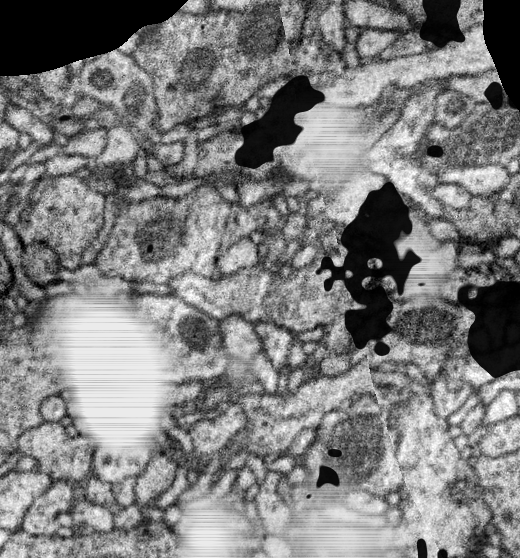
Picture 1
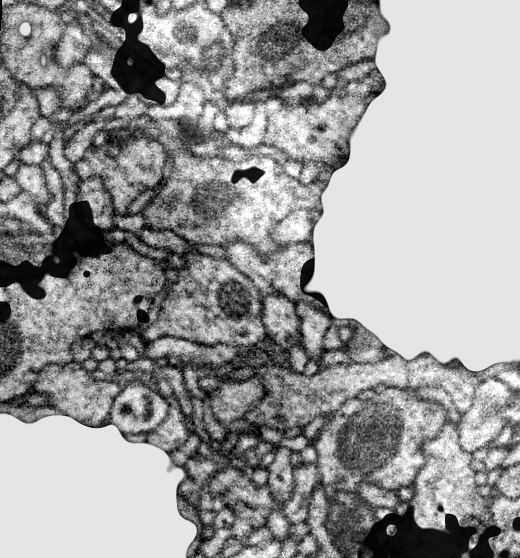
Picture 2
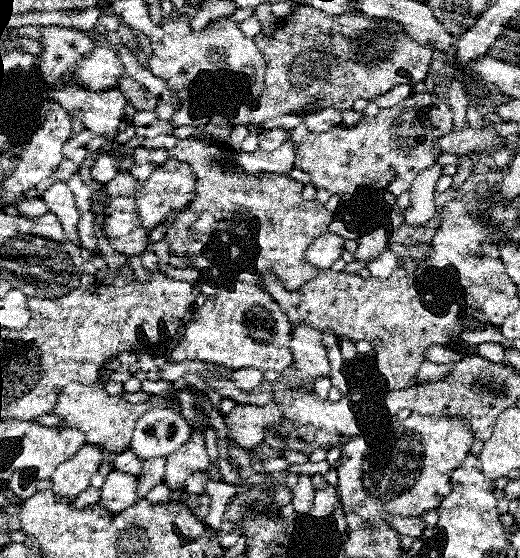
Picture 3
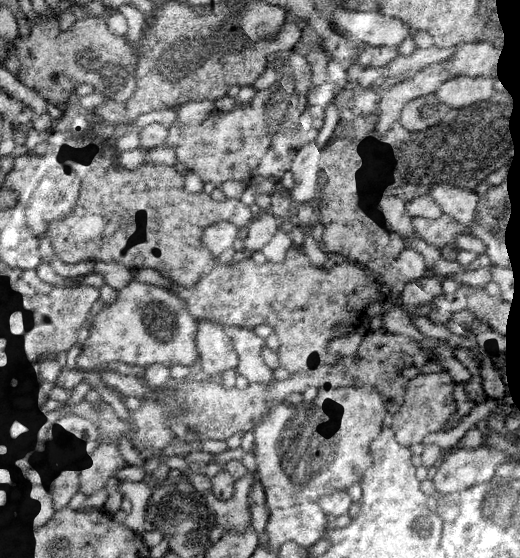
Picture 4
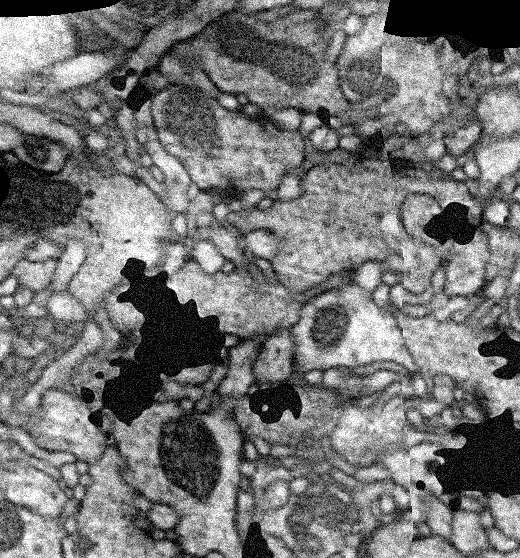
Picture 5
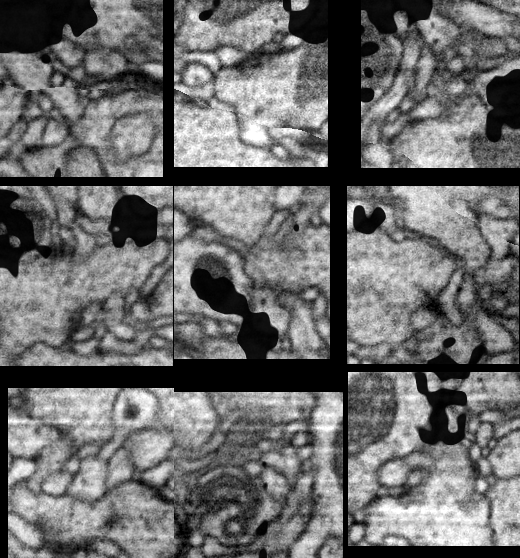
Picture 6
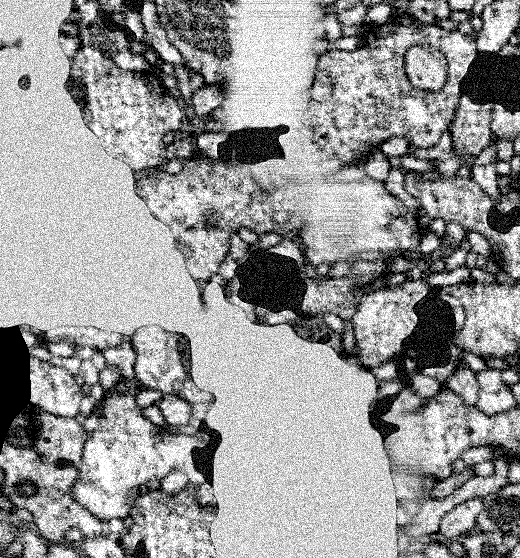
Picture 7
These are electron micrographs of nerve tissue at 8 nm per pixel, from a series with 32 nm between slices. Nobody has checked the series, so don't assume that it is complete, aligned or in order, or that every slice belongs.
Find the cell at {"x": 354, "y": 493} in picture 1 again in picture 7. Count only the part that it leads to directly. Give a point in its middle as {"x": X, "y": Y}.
{"x": 175, "y": 412}

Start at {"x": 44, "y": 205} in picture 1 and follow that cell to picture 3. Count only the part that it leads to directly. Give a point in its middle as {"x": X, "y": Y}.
{"x": 170, "y": 190}

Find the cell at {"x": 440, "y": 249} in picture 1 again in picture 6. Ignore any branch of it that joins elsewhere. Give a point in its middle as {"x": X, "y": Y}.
{"x": 492, "y": 273}

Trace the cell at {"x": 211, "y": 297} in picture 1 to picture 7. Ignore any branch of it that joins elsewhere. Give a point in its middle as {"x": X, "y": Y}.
{"x": 187, "y": 219}

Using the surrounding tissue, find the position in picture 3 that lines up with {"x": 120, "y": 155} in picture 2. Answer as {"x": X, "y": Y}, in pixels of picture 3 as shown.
{"x": 149, "y": 176}

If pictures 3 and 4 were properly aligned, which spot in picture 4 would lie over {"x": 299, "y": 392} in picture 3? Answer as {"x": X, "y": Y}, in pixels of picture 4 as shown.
{"x": 206, "y": 382}

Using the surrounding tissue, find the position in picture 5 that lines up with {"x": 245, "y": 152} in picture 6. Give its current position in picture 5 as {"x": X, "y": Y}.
{"x": 298, "y": 207}

